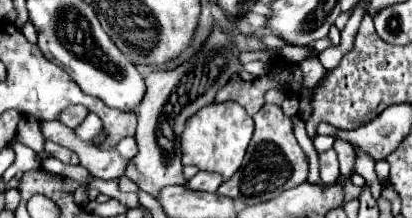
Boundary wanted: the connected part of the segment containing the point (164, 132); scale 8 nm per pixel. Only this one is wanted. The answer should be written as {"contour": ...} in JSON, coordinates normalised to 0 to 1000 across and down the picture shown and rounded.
{"contour":[[[522,101],[512,156],[493,193],[488,239],[468,248],[459,275],[449,275],[420,321],[376,321],[352,358],[357,431],[337,486],[337,569],[328,615],[335,697],[316,734],[303,798],[371,908],[381,908],[381,890],[400,853],[454,844],[439,752],[439,606],[449,587],[454,541],[464,541],[483,495],[512,477],[522,459],[527,413],[585,330],[585,294],[570,239],[570,156],[551,147]]]}

